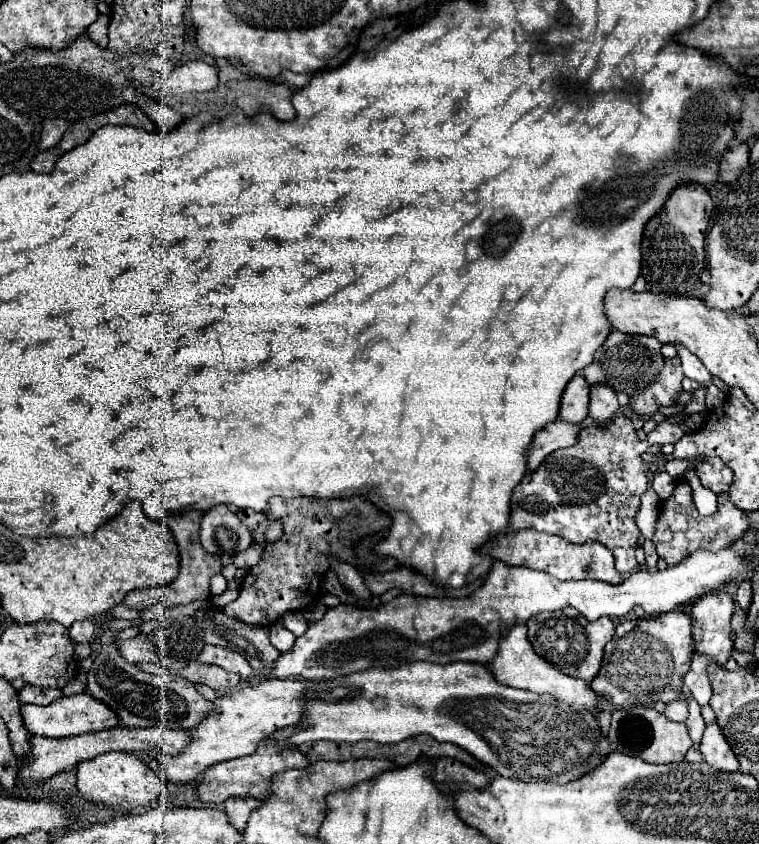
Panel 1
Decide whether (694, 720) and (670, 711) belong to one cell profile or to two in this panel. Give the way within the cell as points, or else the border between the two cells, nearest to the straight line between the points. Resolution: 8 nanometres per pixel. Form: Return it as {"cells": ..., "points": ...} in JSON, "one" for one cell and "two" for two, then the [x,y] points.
{"cells":"two","points":[[685,722],[689,715],[687,698]]}

